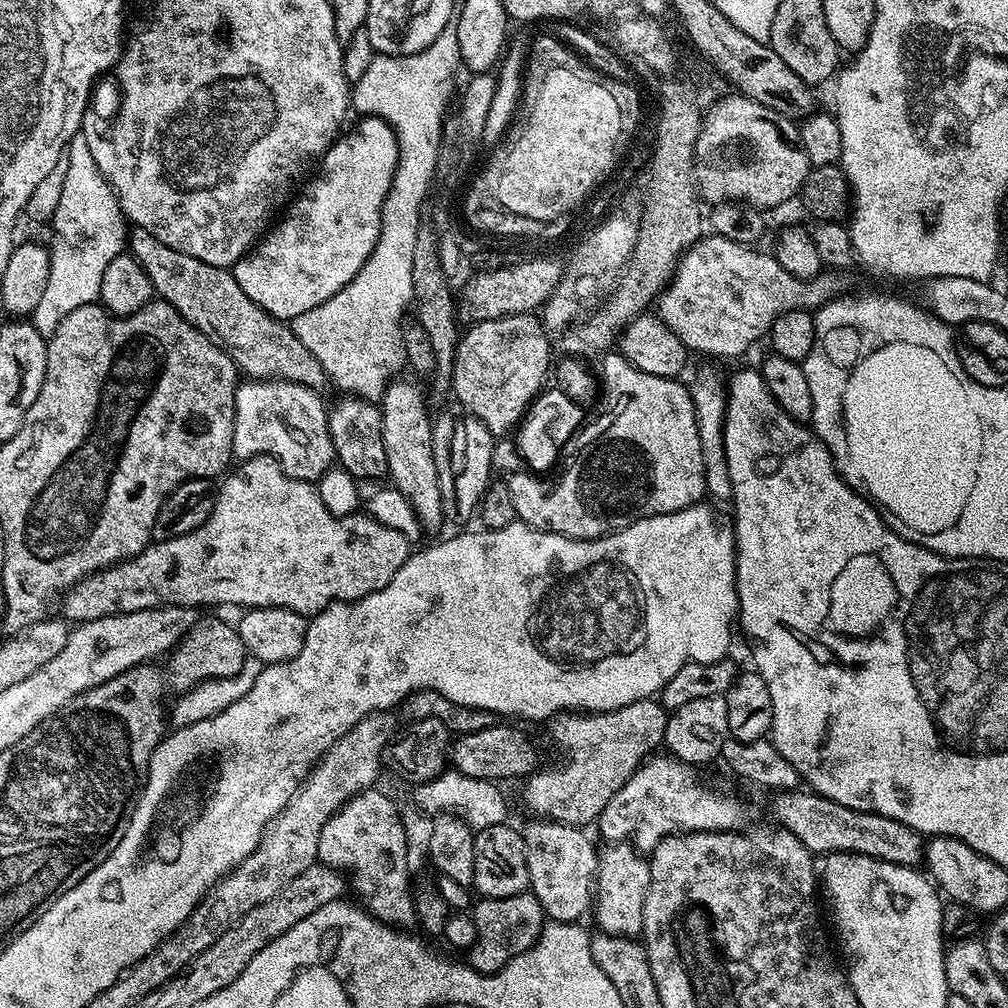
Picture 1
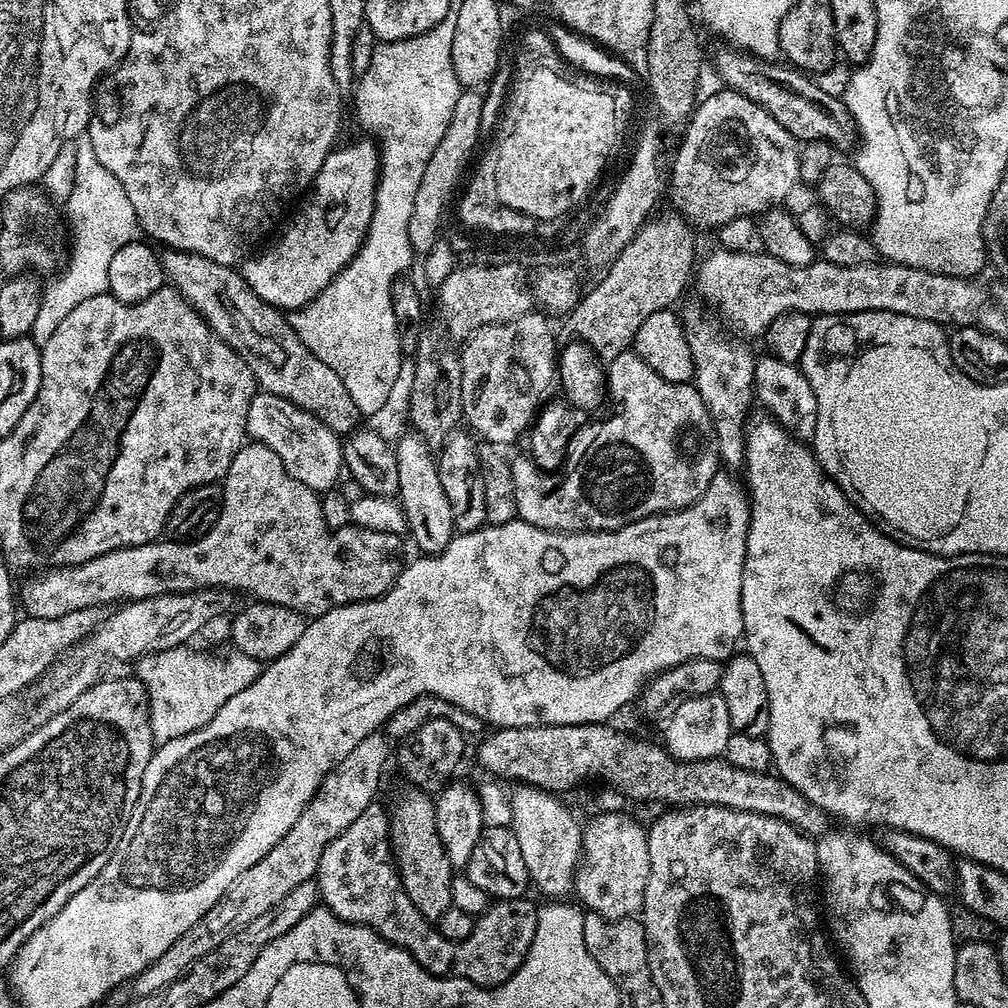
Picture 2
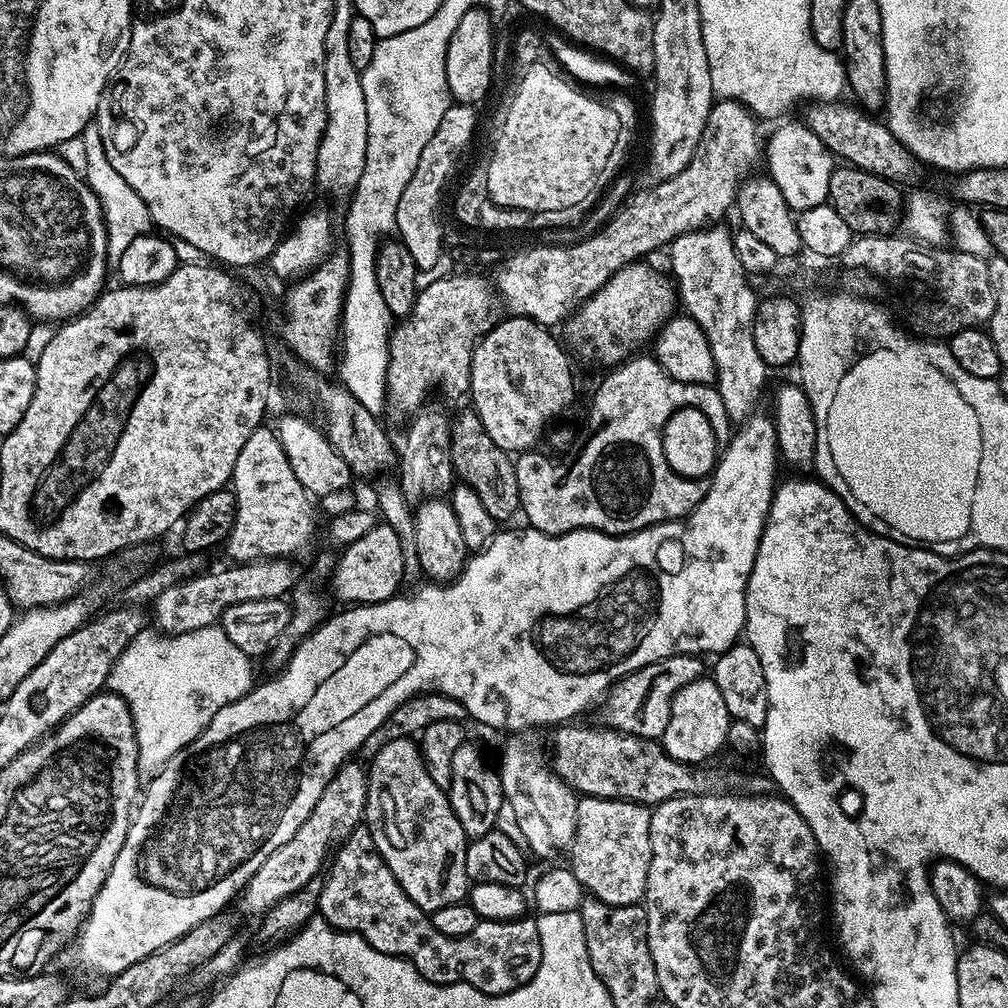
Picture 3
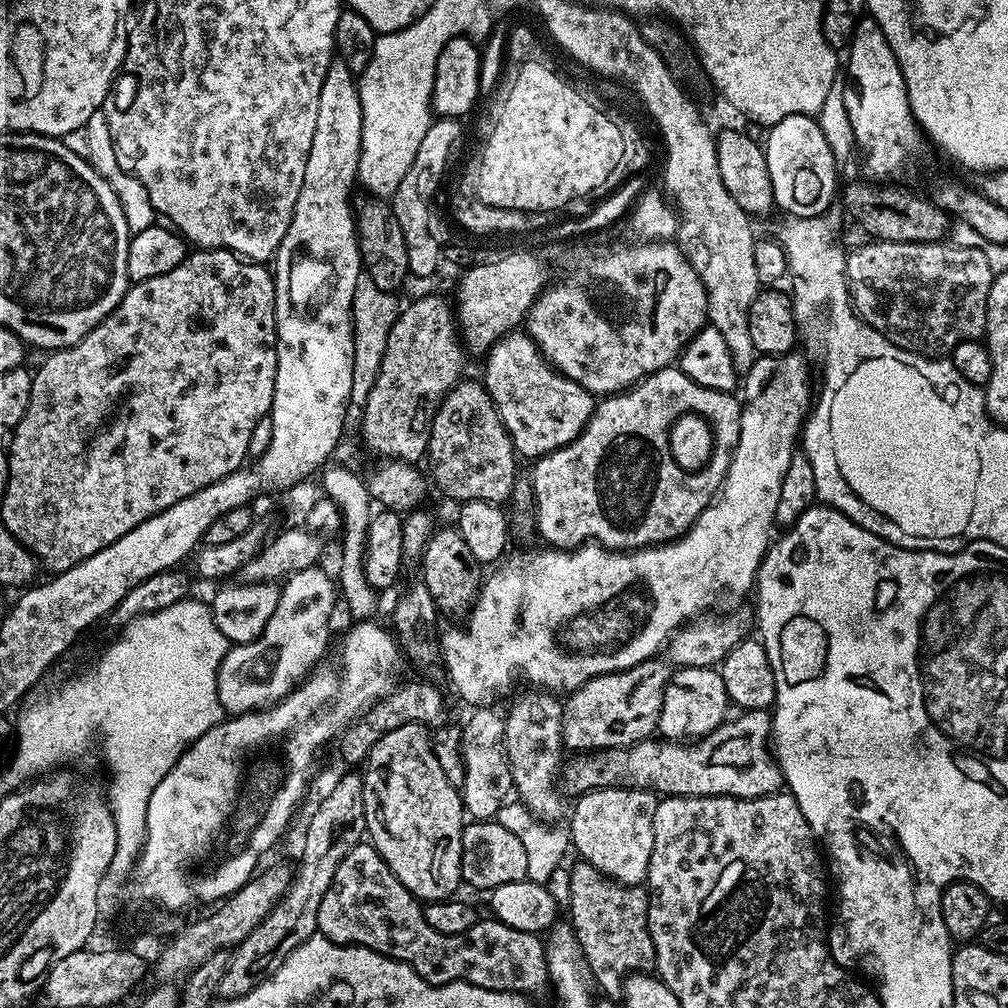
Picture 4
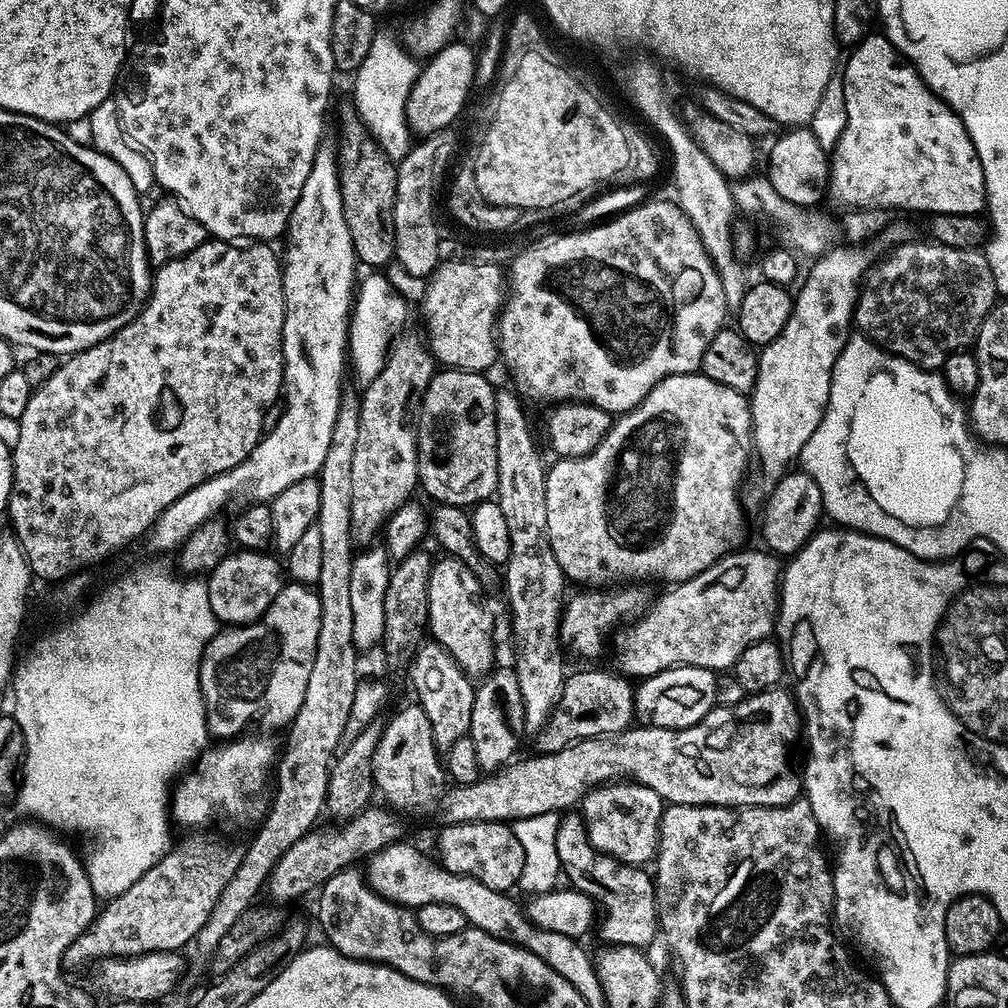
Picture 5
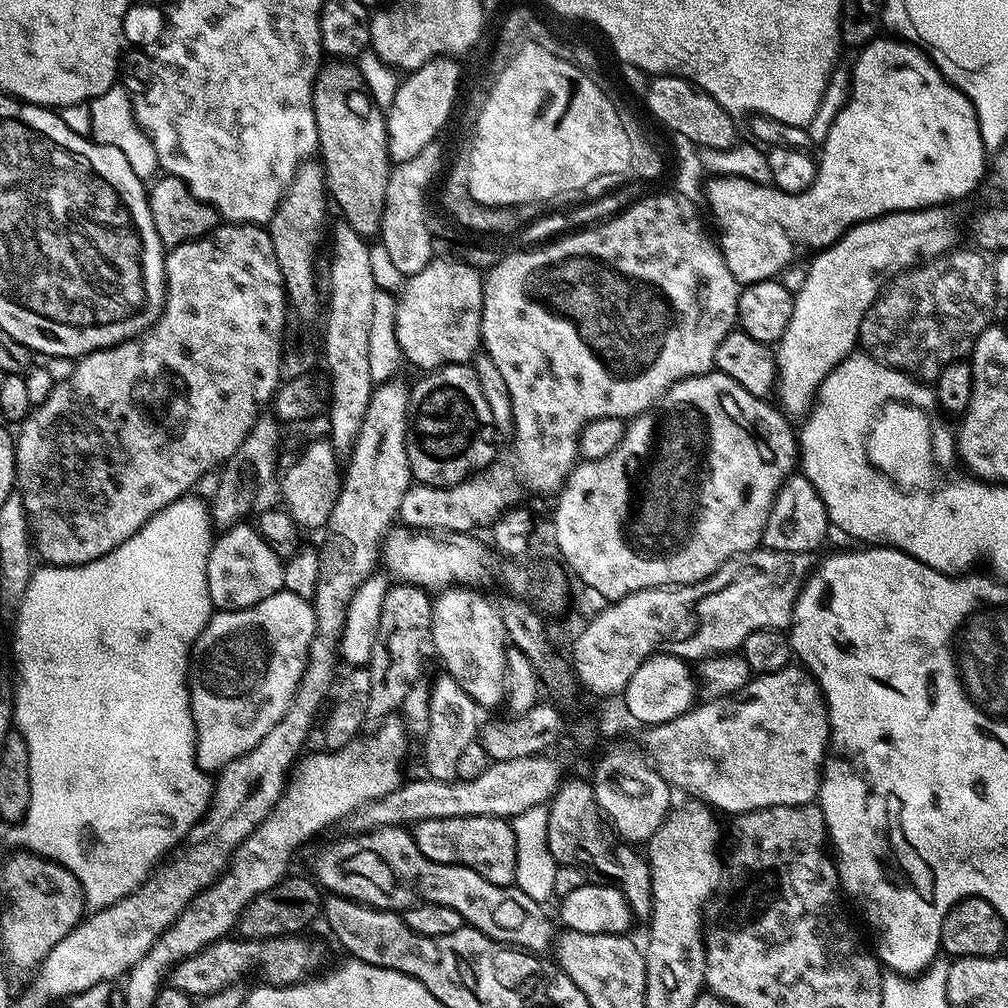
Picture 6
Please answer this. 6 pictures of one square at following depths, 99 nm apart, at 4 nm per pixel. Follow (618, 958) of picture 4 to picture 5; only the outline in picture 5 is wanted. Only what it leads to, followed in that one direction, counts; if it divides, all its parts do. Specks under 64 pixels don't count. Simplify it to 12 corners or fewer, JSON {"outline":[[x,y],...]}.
{"outline":[[583,815],[560,816],[568,884],[602,913],[605,945],[658,940],[651,871],[590,842]]}

